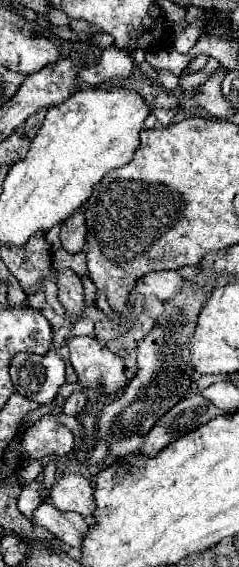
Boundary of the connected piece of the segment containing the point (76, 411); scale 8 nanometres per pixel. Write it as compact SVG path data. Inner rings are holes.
M73 392L73 394L67 398L67 402L63 404L63 414L73 416L73 418L79 418L79 414L85 410L85 406L87 406L87 398L85 398L85 394L81 394L81 392Z

